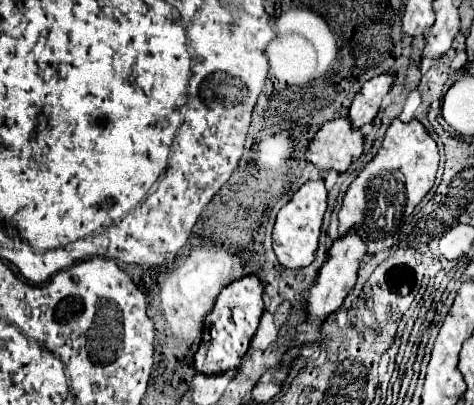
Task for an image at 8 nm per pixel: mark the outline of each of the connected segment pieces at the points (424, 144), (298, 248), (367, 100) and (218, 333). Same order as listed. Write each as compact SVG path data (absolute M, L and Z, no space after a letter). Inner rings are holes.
M396 117L388 127L376 157L360 171L344 195L344 205L338 215L340 235L344 235L350 227L356 227L364 237L370 255L398 243L400 225L434 185L436 169L438 147L424 125L418 119L404 123Z
M316 179L316 181L306 181L294 193L294 197L288 201L288 205L284 205L278 211L272 239L274 239L276 257L282 267L302 269L314 261L314 253L318 249L320 227L322 227L322 219L324 219L326 209L328 209L328 189L324 185L324 179Z
M384 73L362 85L360 93L354 97L350 111L348 111L352 127L362 127L376 117L376 113L382 105L382 99L392 89L394 79L396 79L396 73Z
M254 273L246 275L246 277L230 283L228 287L224 287L224 291L218 295L214 309L206 317L204 337L194 355L196 369L200 373L212 375L212 373L222 373L222 371L238 367L242 355L248 349L252 335L258 329L262 313L264 313L264 281L258 275L254 275Z

